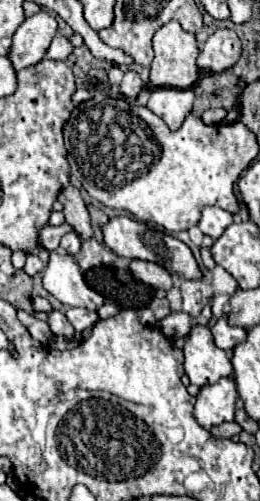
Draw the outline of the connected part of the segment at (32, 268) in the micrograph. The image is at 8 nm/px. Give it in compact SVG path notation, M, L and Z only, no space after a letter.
M27 256L27 262L25 262L25 272L29 274L29 276L35 276L37 272L41 272L45 268L45 264L43 264L43 260L41 258L37 258L37 256Z

